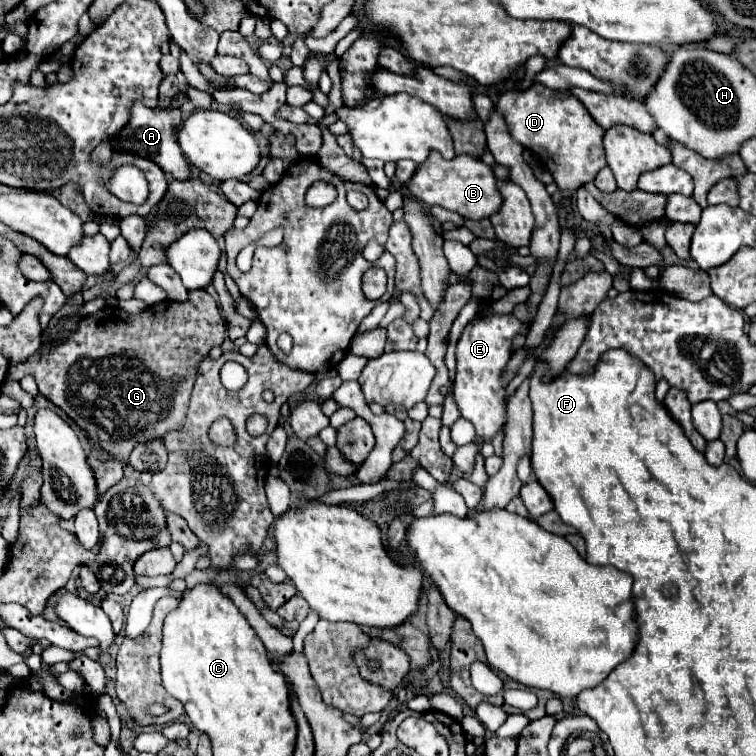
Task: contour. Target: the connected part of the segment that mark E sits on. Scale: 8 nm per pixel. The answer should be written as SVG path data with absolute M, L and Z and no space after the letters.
M497 315L493 317L473 317L455 347L455 357L457 357L457 373L455 373L455 383L453 383L453 397L455 403L461 411L461 417L473 423L477 435L483 441L489 441L495 433L503 429L505 423L505 385L499 381L509 357L511 357L511 337L515 333L525 331L527 327L513 315Z

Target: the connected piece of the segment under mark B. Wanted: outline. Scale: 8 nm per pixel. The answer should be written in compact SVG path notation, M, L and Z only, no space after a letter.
M431 151L429 157L417 167L417 173L411 177L411 181L407 183L407 191L413 199L427 207L441 205L467 219L489 217L501 205L501 197L491 167L487 167L483 161L477 161L471 155L443 159L437 151Z

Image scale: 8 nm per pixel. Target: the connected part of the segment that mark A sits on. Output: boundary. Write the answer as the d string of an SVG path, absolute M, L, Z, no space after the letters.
M133 101L129 123L115 137L109 137L107 141L101 141L93 149L91 161L95 161L99 167L107 167L107 163L111 161L111 157L115 153L131 153L131 155L139 155L139 157L155 161L165 173L171 173L175 179L183 181L183 179L189 177L189 165L187 165L187 159L183 157L183 153L179 149L177 135L173 131L175 125L181 125L181 113L179 113L179 109L157 111L157 109L145 107L139 101Z

